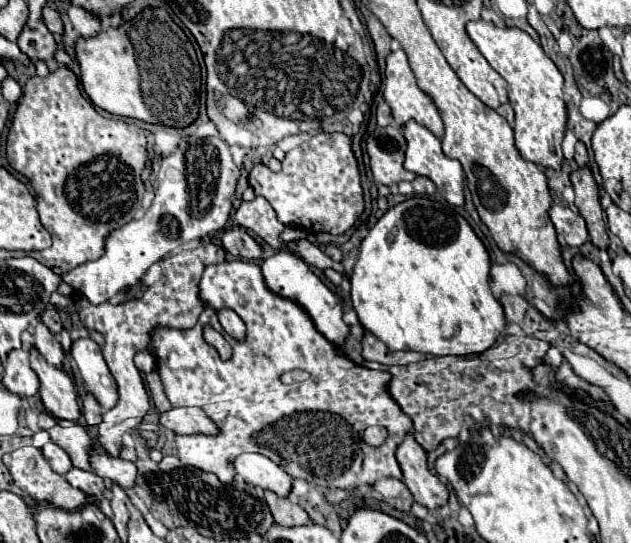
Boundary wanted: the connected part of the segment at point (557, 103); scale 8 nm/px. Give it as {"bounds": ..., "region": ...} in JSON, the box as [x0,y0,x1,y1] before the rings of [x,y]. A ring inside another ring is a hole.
{"bounds":[467,21,567,169],"region":[[[487,21],[467,23],[467,33],[477,45],[481,55],[489,65],[507,81],[509,85],[509,103],[515,109],[515,147],[519,155],[539,167],[561,169],[563,163],[563,133],[567,121],[567,109],[563,101],[563,75],[555,63],[543,53],[541,45],[535,43],[525,31],[507,27],[501,29]]]}

